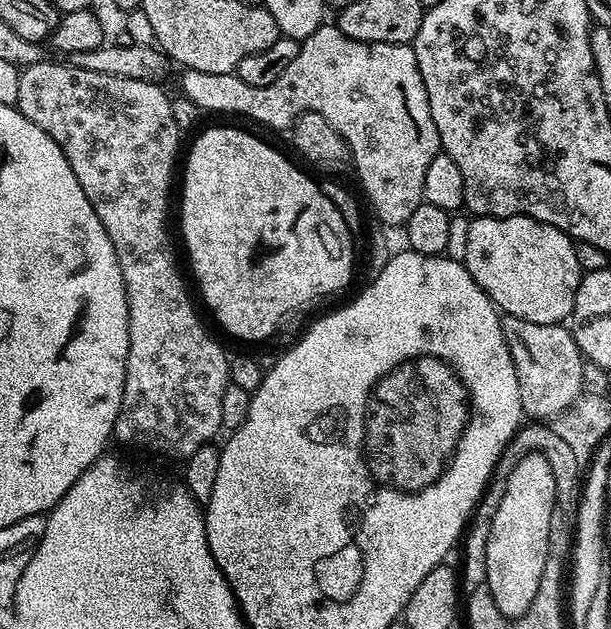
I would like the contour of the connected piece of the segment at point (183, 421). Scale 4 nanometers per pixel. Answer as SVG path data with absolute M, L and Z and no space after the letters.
M45 59L42 62L34 63L20 69L20 78L18 79L18 99L16 100L16 108L20 110L22 115L26 115L26 119L30 119L30 123L34 123L38 127L42 127L42 131L46 131L46 135L50 135L50 139L54 139L54 143L58 143L58 147L62 151L62 155L66 155L66 159L70 163L70 167L74 171L74 175L78 179L78 183L82 183L82 191L86 191L86 199L90 199L90 203L94 207L94 211L98 215L98 219L102 219L102 227L106 227L106 235L110 235L110 243L114 243L114 251L118 255L118 263L122 267L122 279L126 287L126 299L128 300L128 330L130 331L130 347L128 348L128 358L126 359L126 379L124 380L124 394L122 395L122 407L120 413L116 417L116 432L114 434L115 440L121 441L122 444L137 445L140 449L149 449L152 453L157 453L160 457L173 457L177 463L183 463L188 460L190 455L194 455L194 451L198 451L198 447L209 444L213 440L212 436L216 432L221 432L222 425L222 395L226 391L226 387L230 384L228 380L228 362L230 360L229 354L224 354L224 349L215 341L214 338L208 334L206 326L200 322L200 317L196 314L196 309L192 306L192 301L188 298L188 289L184 286L184 277L180 274L180 265L176 262L176 249L172 246L172 237L168 234L168 192L172 189L172 168L176 165L176 152L180 149L180 137L182 137L182 130L174 123L174 116L171 110L172 100L171 96L167 96L159 89L160 85L156 81L139 81L138 79L122 78L118 75L99 74L98 71L83 70L82 67L72 66L69 63L62 63L52 61L52 59Z

